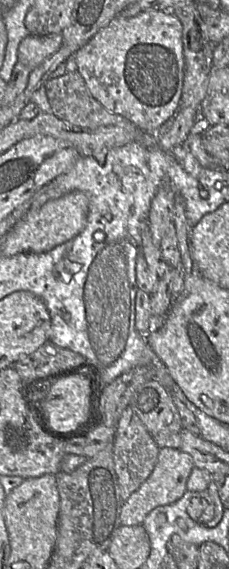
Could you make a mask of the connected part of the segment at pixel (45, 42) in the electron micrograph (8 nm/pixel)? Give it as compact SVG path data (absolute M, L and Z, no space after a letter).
M61 33L47 36L28 35L18 48L18 60L34 69L62 47Z

